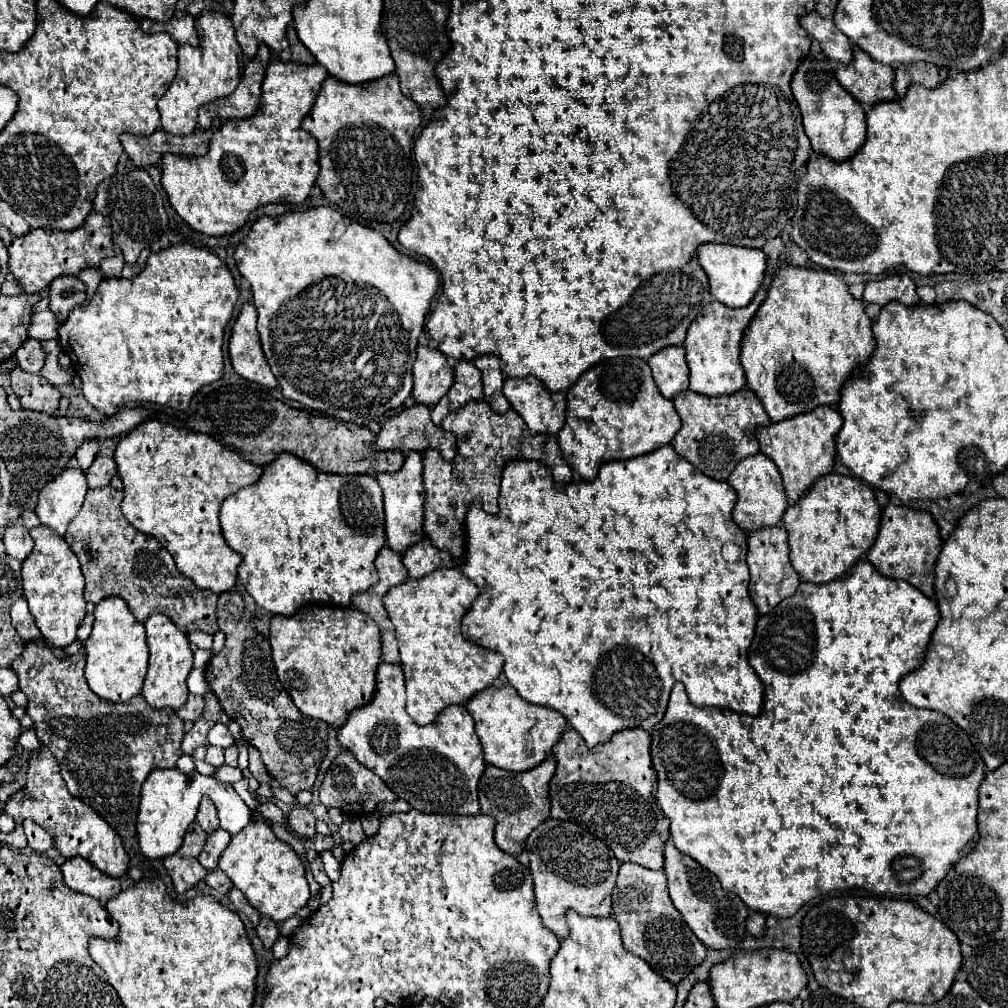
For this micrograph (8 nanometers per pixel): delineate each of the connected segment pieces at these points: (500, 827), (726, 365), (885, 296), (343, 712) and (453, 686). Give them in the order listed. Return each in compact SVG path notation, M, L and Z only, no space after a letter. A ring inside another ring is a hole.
M548 757L532 771L524 773L508 773L504 769L488 765L484 771L484 777L478 783L478 795L482 813L488 813L496 819L496 845L504 853L520 853L522 843L528 839L528 835L550 817L550 795L548 795L548 783L556 771L556 759Z
M768 261L766 281L764 281L764 285L760 287L760 291L756 293L756 297L752 299L752 303L748 307L730 309L730 307L714 301L690 325L686 341L684 341L686 361L688 361L688 367L690 367L690 391L718 397L718 395L728 395L728 393L732 395L732 393L740 391L746 385L744 369L740 365L740 341L742 341L744 329L748 327L752 317L756 315L760 303L766 299L766 289L768 289L768 283L770 283L772 275L784 265L786 265L786 261Z
M890 275L882 281L870 281L864 289L864 301L876 303L878 307L884 307L886 303L902 303L906 307L914 307L920 303L916 295L916 285L908 275Z
M328 605L308 607L294 617L276 615L270 623L270 645L278 679L304 715L342 727L354 709L372 701L382 643L380 629L368 615Z
M452 567L436 569L424 579L406 579L384 597L384 607L396 627L400 663L406 677L406 713L418 725L432 723L448 705L468 703L502 673L504 659L500 653L474 645L460 633L460 619L478 595L480 589Z

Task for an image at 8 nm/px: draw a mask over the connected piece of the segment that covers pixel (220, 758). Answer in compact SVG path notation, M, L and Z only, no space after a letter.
M210 745L208 751L206 751L206 761L208 761L210 765L214 765L214 767L224 765L224 749Z

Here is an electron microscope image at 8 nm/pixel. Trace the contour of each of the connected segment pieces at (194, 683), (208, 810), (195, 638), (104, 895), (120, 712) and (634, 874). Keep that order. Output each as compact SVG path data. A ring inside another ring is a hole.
M192 669L186 679L186 685L188 685L190 693L196 693L196 695L204 695L206 691L210 691L206 677L204 677L204 669Z
M202 799L200 803L200 811L198 811L198 817L196 817L198 825L206 831L206 833L212 833L220 827L220 819L216 815L216 807L210 799Z
M188 631L188 641L202 647L202 649L210 649L212 647L212 635L210 633L204 633L204 631Z
M82 857L68 859L62 865L62 875L64 875L64 883L72 891L78 891L102 901L108 901L122 891L120 879L108 877L106 873L102 873L100 869L96 869L90 861Z
M30 641L26 643L20 659L12 663L12 669L20 677L20 691L24 691L28 697L26 713L34 721L36 735L60 763L60 775L66 781L68 791L76 799L90 805L102 819L106 819L122 839L130 839L136 835L140 787L152 769L176 767L176 761L182 755L180 743L184 737L184 721L176 715L174 709L150 707L142 695L132 697L126 703L110 703L100 699L90 691L86 683L84 663L84 653L72 655L68 659L58 659L44 641Z
M622 863L618 883L612 893L612 913L620 925L624 947L644 959L658 975L676 985L704 961L706 947L672 905L666 885L664 871L652 871L636 863Z

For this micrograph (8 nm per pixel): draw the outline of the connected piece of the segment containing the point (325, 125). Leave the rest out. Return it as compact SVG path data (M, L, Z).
M328 77L322 85L322 91L312 111L302 121L302 127L308 133L312 133L320 145L320 175L316 183L322 189L324 197L330 203L338 205L338 209L354 221L394 223L396 217L400 219L402 213L406 211L406 205L418 191L418 165L412 159L412 147L414 147L414 133L420 127L420 123L422 123L420 107L412 99L404 97L398 81L392 83L390 77L382 77L378 81L364 85L348 85L334 77Z

